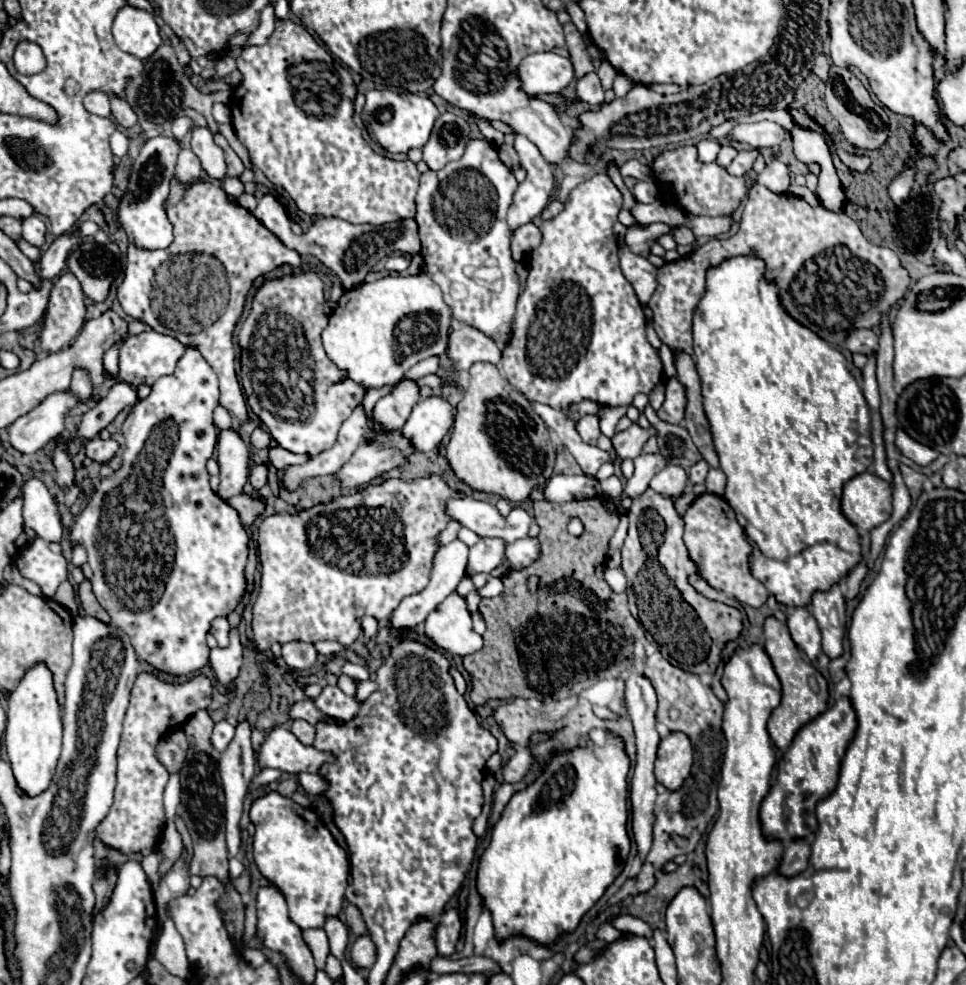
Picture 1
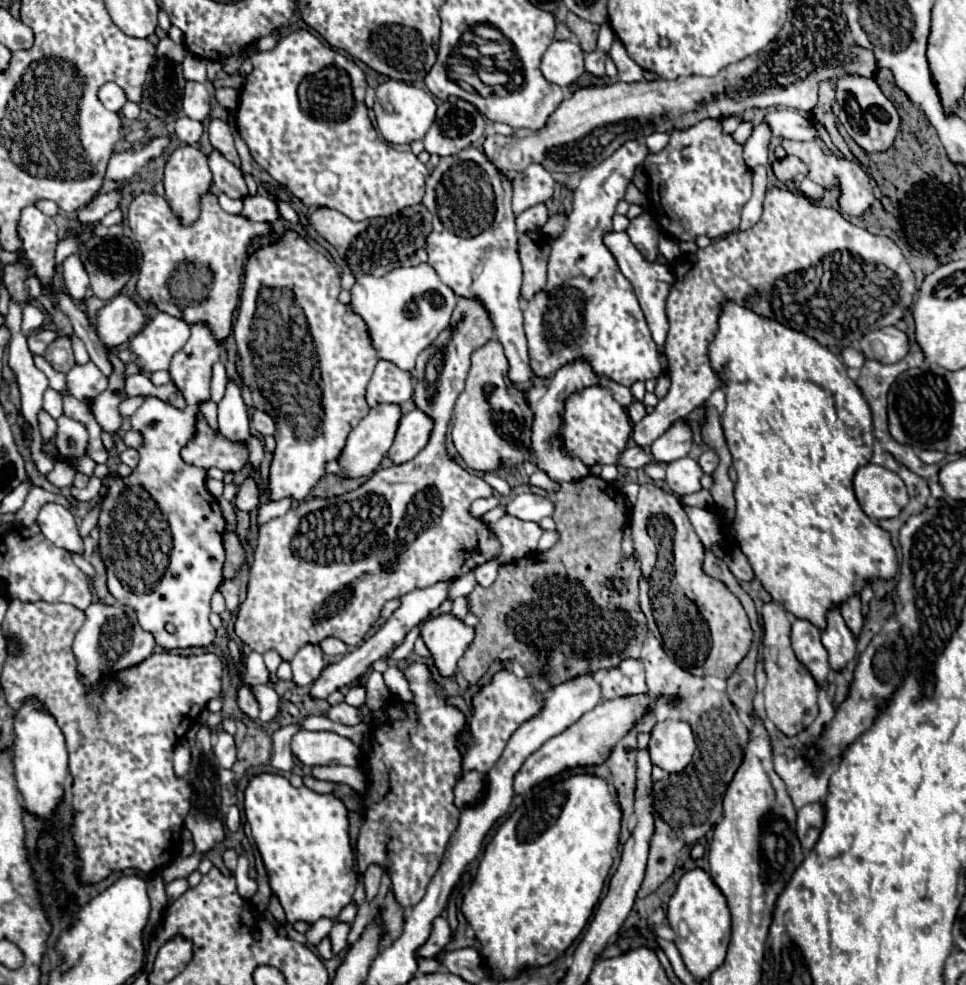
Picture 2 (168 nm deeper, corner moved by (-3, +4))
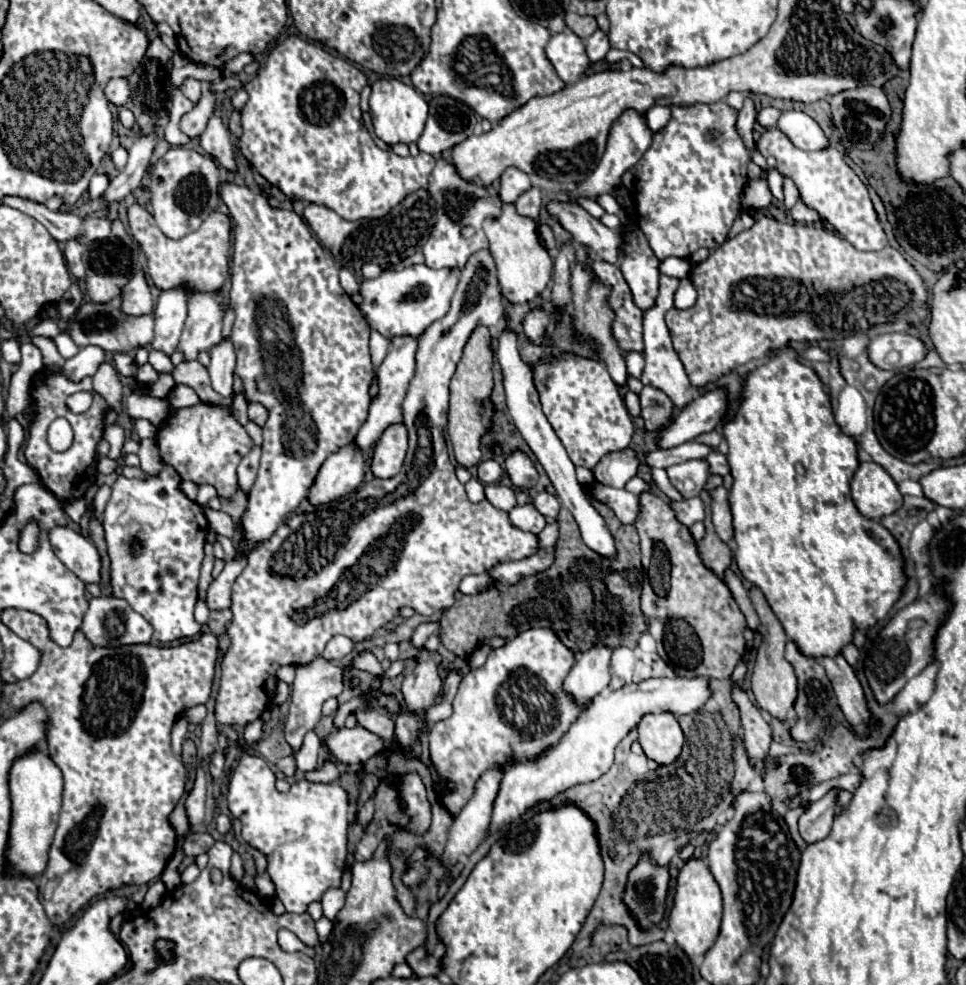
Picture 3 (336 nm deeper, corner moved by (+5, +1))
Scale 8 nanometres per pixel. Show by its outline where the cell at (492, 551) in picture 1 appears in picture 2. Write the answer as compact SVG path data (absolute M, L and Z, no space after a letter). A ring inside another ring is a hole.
M505 515L493 525L493 535L499 539L501 549L495 561L499 565L505 565L509 561L519 561L527 553L537 551L537 541L541 537L541 527L537 523L527 523L517 517Z

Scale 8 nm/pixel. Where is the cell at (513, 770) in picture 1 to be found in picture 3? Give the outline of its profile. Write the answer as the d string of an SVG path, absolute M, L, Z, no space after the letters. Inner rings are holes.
M705 676L649 678L631 686L623 686L605 696L595 696L591 706L581 714L581 718L575 724L571 724L569 732L561 738L561 742L551 746L535 762L521 762L505 772L493 804L489 834L521 818L529 808L537 806L539 802L547 802L577 784L593 782L599 776L603 776L613 764L615 746L621 742L621 738L627 736L631 728L639 724L643 714L657 714L657 712L673 712L675 716L691 714L697 712L697 708L701 708L705 700L709 700L709 696L711 688L709 678Z

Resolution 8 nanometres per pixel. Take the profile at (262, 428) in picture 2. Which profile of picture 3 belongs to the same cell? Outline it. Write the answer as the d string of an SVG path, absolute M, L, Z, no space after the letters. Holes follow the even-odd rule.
M251 402L249 404L249 420L253 420L259 426L264 426L267 419L268 411L265 410L263 404L257 404L257 402Z

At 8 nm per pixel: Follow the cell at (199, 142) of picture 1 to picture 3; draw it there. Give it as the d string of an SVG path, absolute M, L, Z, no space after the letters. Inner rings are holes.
M223 184L221 198L235 226L231 266L231 306L237 314L231 330L237 352L235 372L245 382L247 398L251 402L261 402L269 410L269 420L263 426L261 466L241 520L243 538L235 554L237 560L273 536L287 514L307 498L325 458L353 442L367 418L373 366L369 356L369 324L365 324L359 308L341 288L339 268L331 252L317 242L305 220L293 210L271 208L261 194L247 186Z

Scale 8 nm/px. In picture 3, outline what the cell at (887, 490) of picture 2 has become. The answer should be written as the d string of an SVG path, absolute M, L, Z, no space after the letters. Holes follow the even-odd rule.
M861 462L851 480L851 496L865 518L883 518L901 508L903 496L889 472L875 462Z

